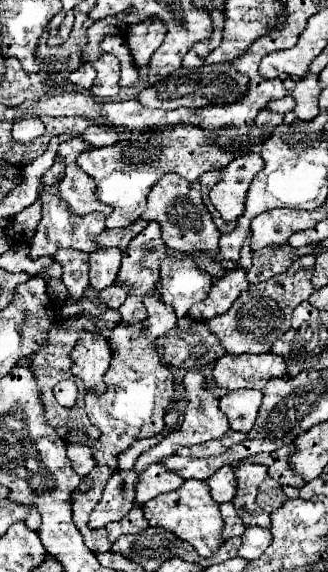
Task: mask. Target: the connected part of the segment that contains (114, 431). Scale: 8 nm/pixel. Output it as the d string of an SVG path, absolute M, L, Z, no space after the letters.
M150 290L144 298L148 308L148 318L138 324L120 324L110 332L112 362L104 374L104 394L86 392L86 412L90 422L102 430L102 438L92 446L96 464L118 468L116 456L126 450L138 438L158 436L164 430L164 414L174 396L174 376L170 368L158 358L156 338L174 328L178 318L168 304L162 304L162 298L156 290Z

